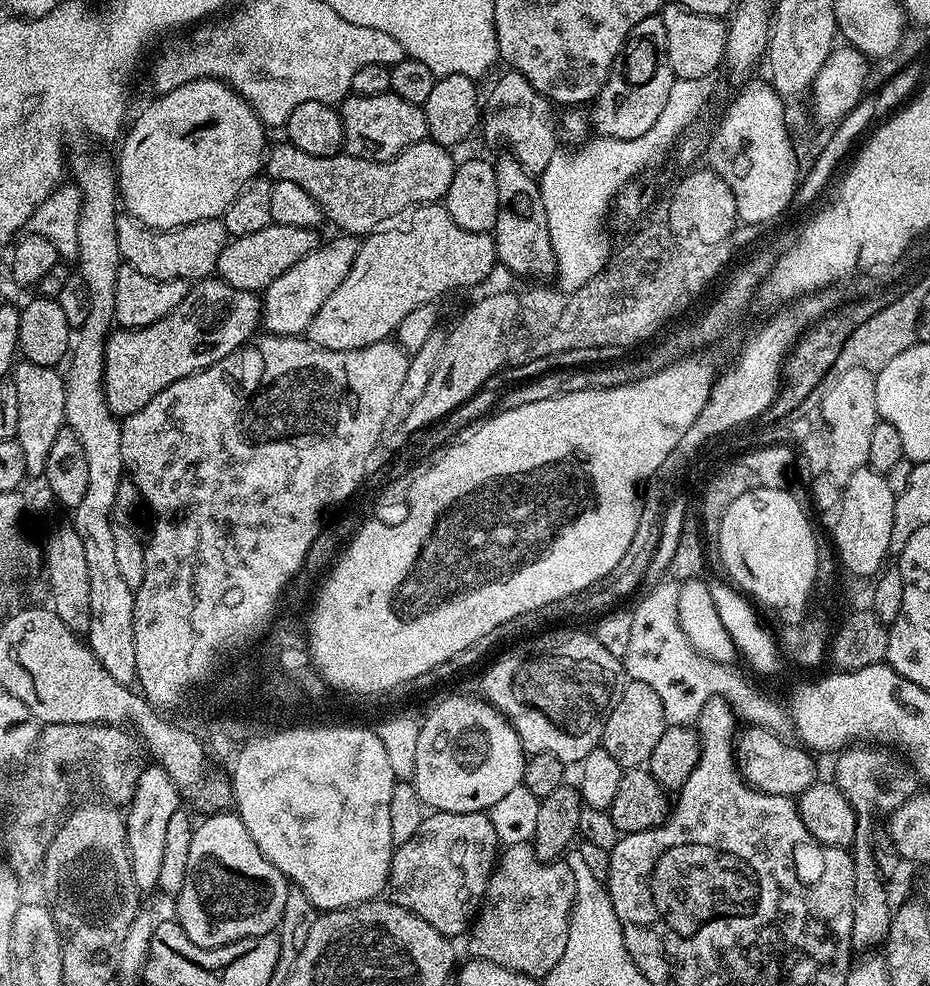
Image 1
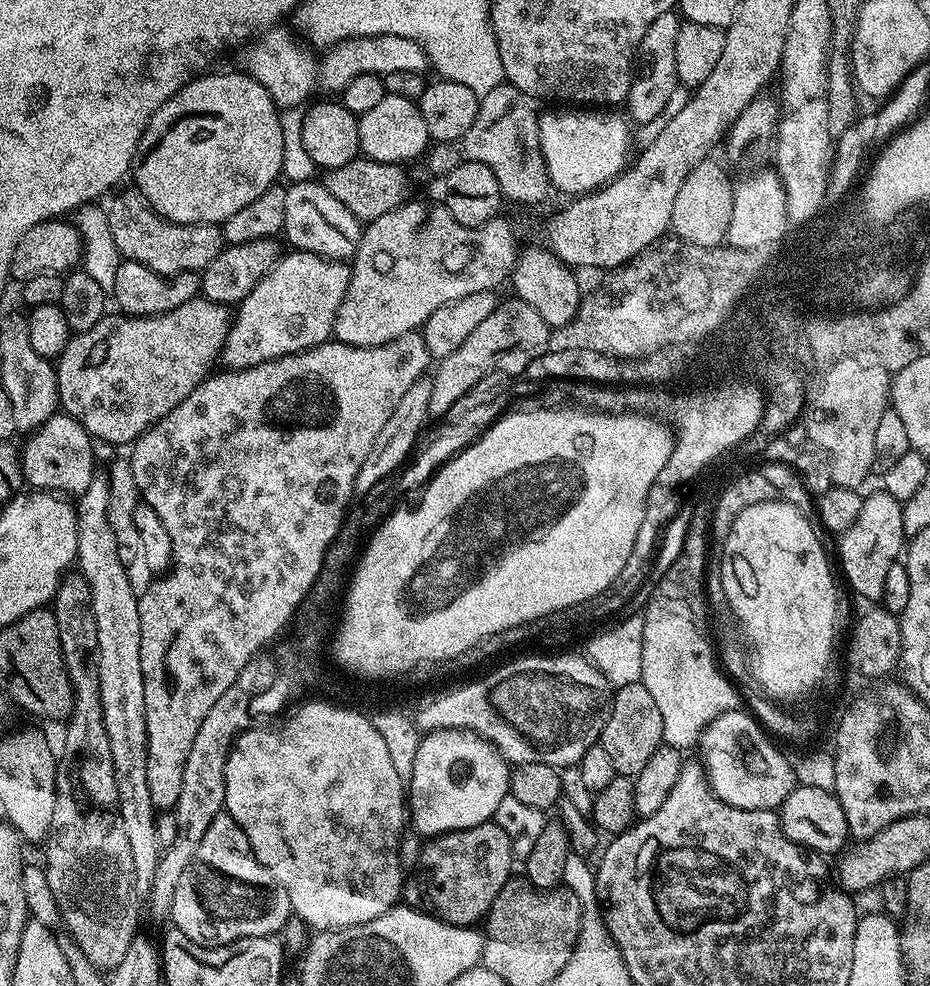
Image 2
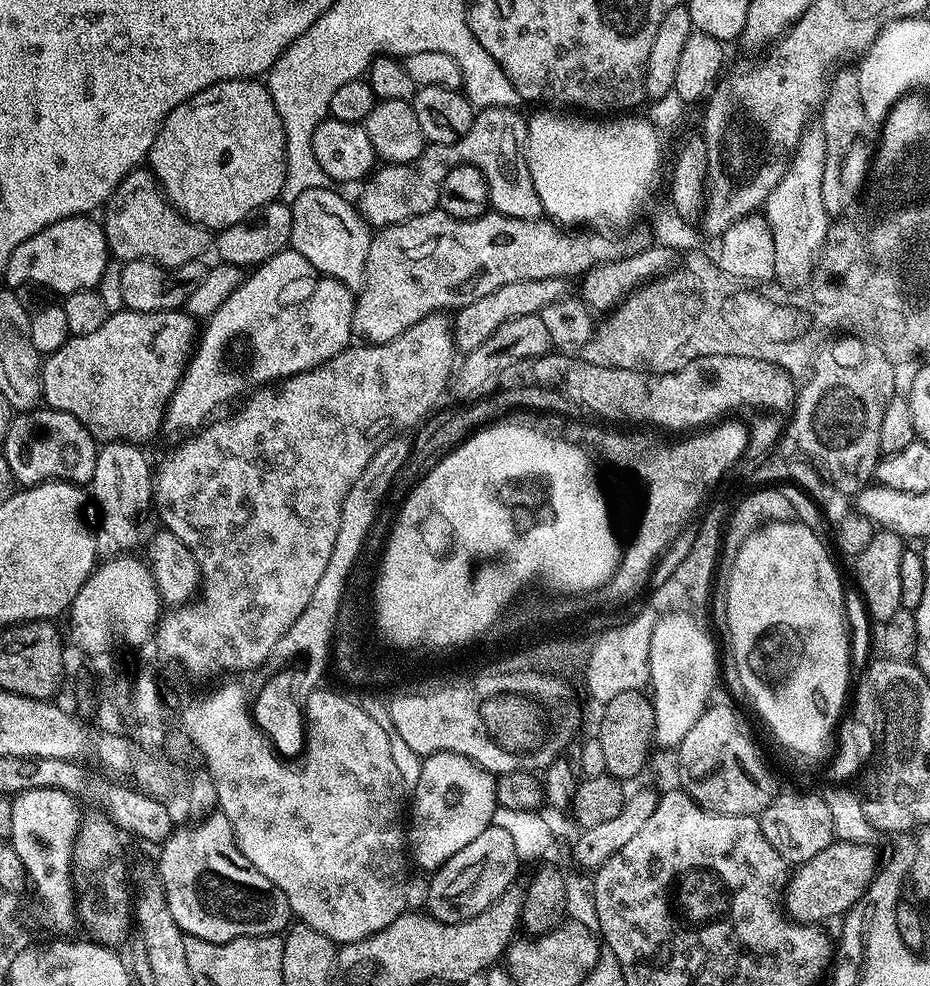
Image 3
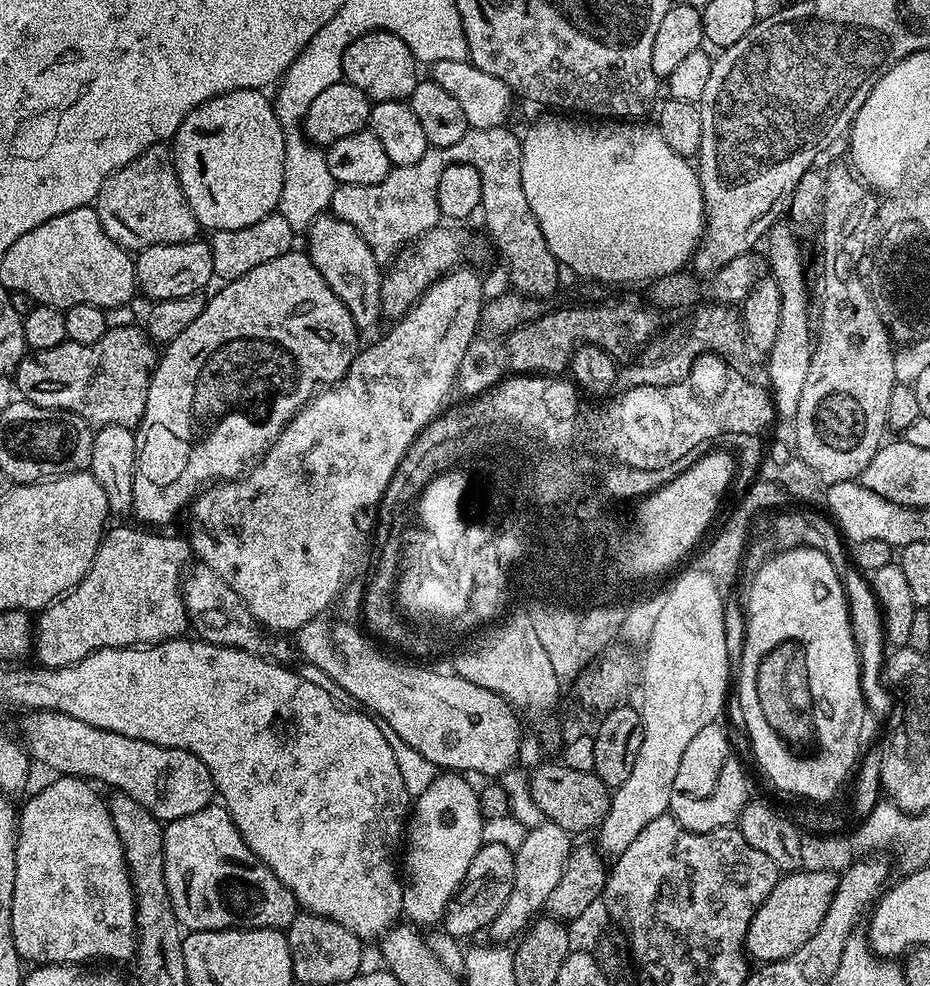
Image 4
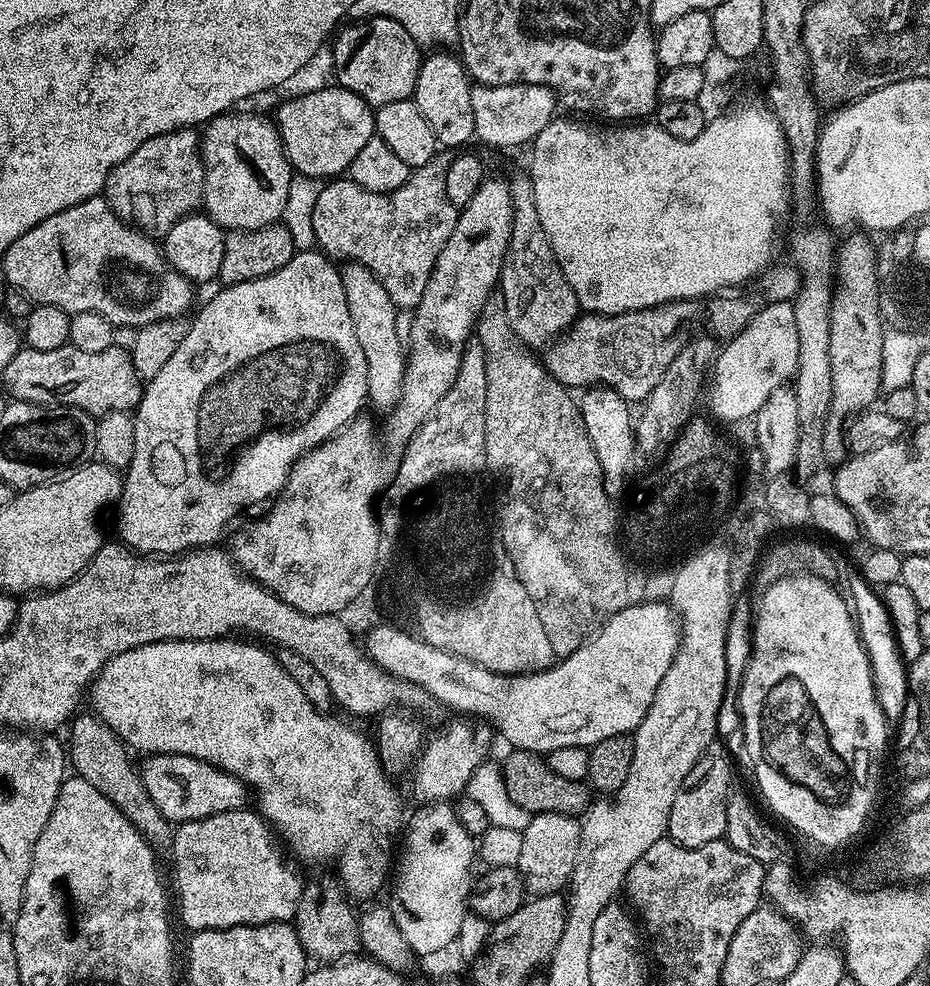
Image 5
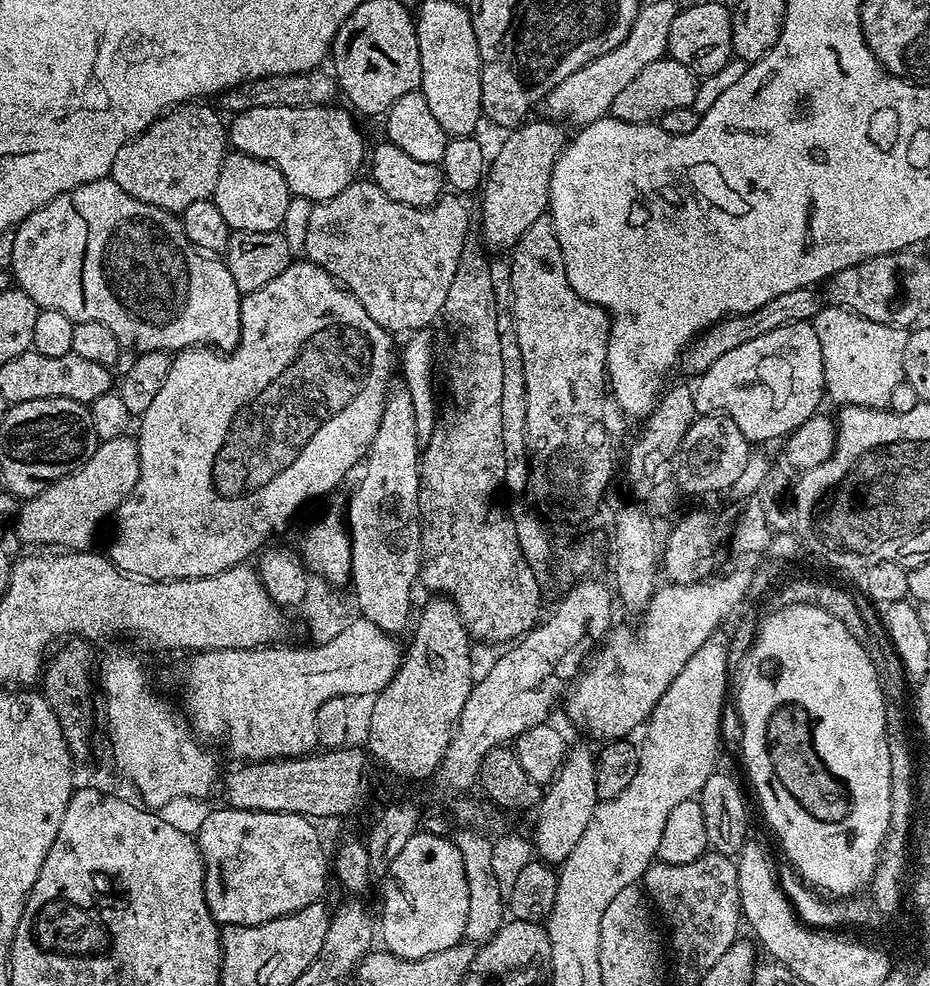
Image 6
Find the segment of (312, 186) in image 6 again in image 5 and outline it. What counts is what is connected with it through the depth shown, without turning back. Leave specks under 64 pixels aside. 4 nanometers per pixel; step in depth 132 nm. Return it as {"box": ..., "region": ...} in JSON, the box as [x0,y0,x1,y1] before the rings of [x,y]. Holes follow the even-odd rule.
{"box":[274,84,376,180],"region":[[[337,84],[286,101],[278,107],[274,120],[293,169],[299,175],[319,180],[347,173],[355,155],[376,130],[373,107],[360,95]]]}

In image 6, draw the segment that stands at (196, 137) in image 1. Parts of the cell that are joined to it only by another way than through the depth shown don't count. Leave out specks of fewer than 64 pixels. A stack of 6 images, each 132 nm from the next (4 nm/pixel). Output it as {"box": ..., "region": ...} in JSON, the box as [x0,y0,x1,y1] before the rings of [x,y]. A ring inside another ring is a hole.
{"box":[214,150,290,232],"region":[[[232,150],[222,162],[214,199],[229,229],[238,232],[275,232],[286,218],[290,193],[286,178],[275,165]]]}

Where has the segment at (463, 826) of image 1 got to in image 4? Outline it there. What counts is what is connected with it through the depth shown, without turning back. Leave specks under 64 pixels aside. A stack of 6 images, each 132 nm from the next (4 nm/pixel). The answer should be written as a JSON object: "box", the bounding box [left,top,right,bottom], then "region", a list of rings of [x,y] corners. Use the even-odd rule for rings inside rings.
{"box":[443,844,515,938],"region":[[[481,844],[478,854],[474,854],[474,862],[470,862],[470,870],[466,870],[466,878],[460,884],[460,889],[453,894],[447,910],[444,911],[443,931],[457,938],[465,938],[464,936],[472,936],[491,926],[502,906],[506,906],[506,898],[510,898],[515,865],[513,849]]]}

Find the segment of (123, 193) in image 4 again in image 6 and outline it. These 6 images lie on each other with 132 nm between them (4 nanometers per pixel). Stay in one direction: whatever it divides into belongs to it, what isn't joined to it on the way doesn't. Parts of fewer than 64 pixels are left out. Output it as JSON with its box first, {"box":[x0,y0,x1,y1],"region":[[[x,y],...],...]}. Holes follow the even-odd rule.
{"box":[110,102,229,214],"region":[[[189,102],[181,104],[158,117],[152,125],[134,139],[128,140],[114,154],[114,162],[110,178],[130,198],[138,198],[138,202],[146,202],[150,206],[158,206],[167,212],[182,214],[186,206],[193,202],[211,200],[215,197],[218,186],[218,174],[222,170],[222,162],[229,147],[229,139],[226,135],[226,124],[220,121],[220,116],[211,108],[208,102]]]}

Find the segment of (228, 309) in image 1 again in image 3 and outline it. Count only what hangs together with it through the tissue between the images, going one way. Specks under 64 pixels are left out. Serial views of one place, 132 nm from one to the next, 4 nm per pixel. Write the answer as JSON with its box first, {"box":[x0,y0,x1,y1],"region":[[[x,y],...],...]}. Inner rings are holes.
{"box":[40,311,198,445],"region":[[[185,311],[114,312],[94,334],[73,336],[58,350],[47,353],[40,366],[40,391],[49,408],[74,414],[98,442],[143,445],[163,425],[166,409],[198,340],[198,324]]]}

